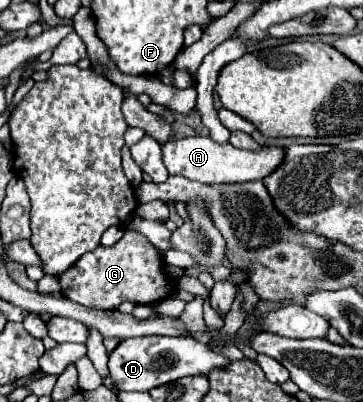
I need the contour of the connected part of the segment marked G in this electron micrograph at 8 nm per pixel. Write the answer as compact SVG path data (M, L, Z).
M126 231L124 237L112 245L98 245L94 251L88 251L70 267L58 275L62 293L80 305L96 307L96 309L118 309L118 305L126 299L136 301L140 305L156 303L166 299L174 291L174 279L170 279L164 271L164 261L156 253L154 245L136 231Z

